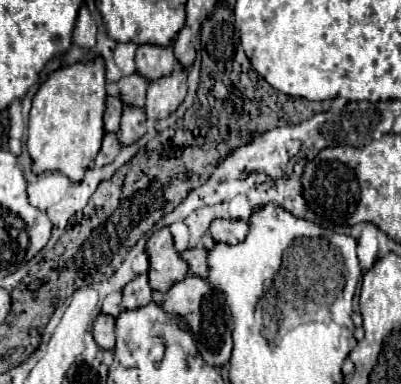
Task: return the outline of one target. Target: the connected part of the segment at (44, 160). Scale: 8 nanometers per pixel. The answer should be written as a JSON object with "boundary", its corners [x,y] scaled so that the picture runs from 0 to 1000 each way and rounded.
{"boundary":[[[257,154],[222,164],[192,164],[182,174],[142,180],[97,227],[82,253],[67,341],[67,393],[82,414],[82,451],[102,456],[117,445],[147,445],[172,471],[197,477],[212,440],[242,409],[252,388],[257,289],[262,289],[262,174]]]}

